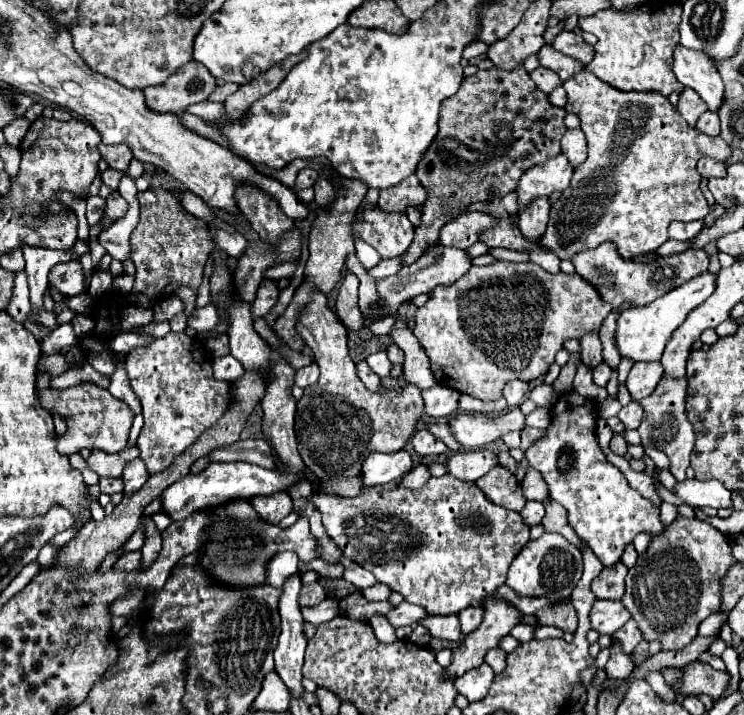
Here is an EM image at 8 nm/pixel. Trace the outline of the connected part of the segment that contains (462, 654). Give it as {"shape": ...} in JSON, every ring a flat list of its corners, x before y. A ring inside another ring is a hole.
{"shape":[[489,597,483,605,487,605,483,623,477,631,463,637,461,645,453,651,453,663,447,667,447,673,451,677,461,677,469,669,479,667,487,651,499,647,499,641,507,637,511,629,523,621,523,615,509,601]]}

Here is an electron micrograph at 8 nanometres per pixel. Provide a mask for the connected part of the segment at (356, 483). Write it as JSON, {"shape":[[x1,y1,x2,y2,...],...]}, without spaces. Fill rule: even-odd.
{"shape":[[313,293,311,303,299,317,299,333,303,333,303,339,307,347,315,355,315,363,321,369,321,377,315,385,305,389,305,395,297,401,297,413,295,413,295,435,301,459,311,469,315,479,319,481,319,491,339,497,355,497,363,489,363,483,359,479,361,465,369,453,383,451,393,453,397,449,403,449,411,435,417,431,417,423,423,417,423,399,421,391,415,385,407,385,401,391,393,391,383,387,379,393,369,391,361,379,355,373,355,363,349,357,347,351,347,329,337,319,337,315,327,307,327,297,323,293]]}

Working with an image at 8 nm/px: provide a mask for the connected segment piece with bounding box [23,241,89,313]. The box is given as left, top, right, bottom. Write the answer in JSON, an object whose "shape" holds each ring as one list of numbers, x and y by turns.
{"shape":[[77,241,71,251,53,251,53,249,35,249,31,245,23,245,25,255,25,271,29,275,31,289,31,309,37,313,43,309,43,297,47,293,47,275,57,263,65,263,81,257,89,247,83,241]]}

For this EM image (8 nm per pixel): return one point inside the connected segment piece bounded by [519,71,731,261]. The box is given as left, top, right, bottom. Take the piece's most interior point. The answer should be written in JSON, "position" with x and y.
{"position":[641,174]}

